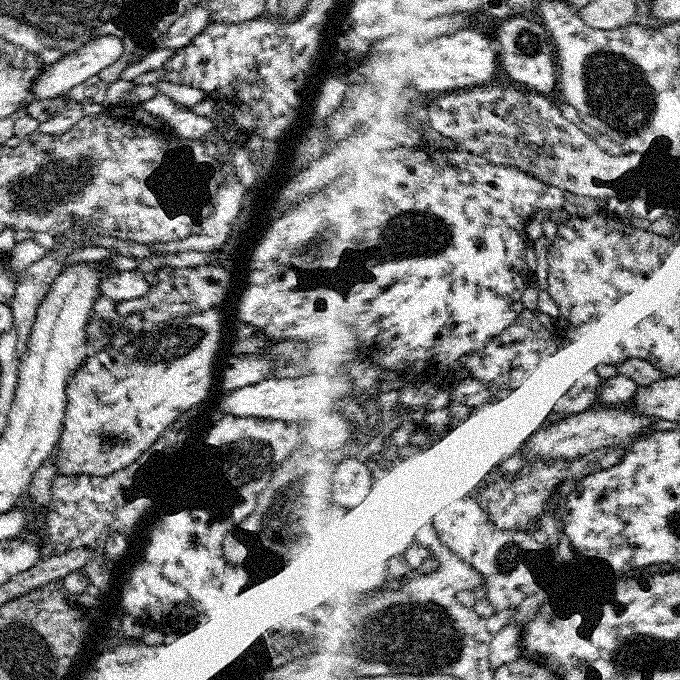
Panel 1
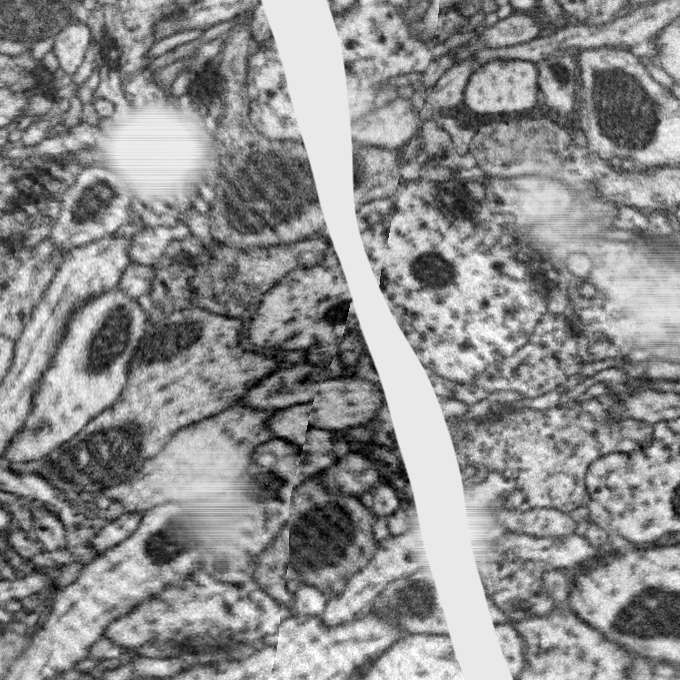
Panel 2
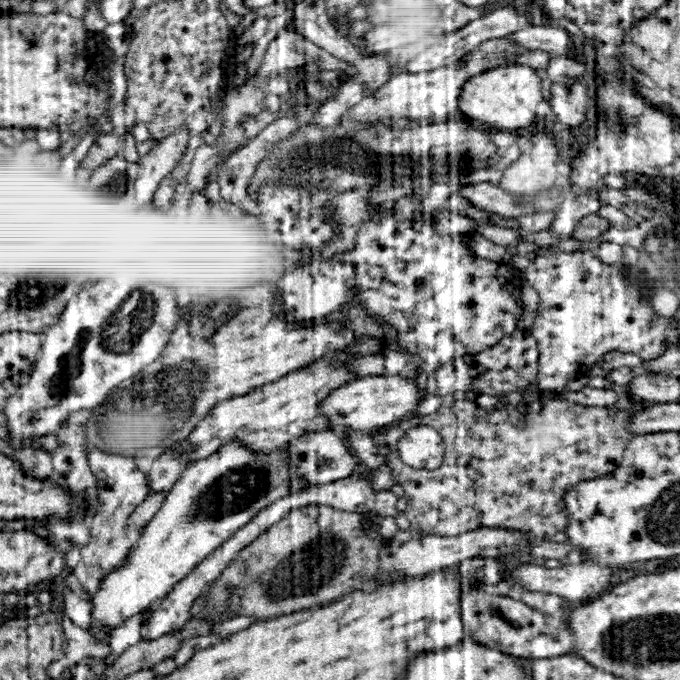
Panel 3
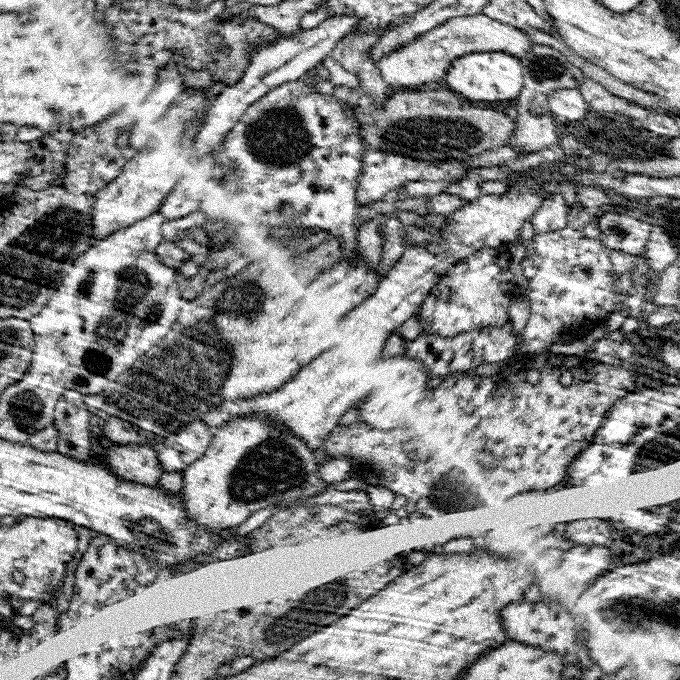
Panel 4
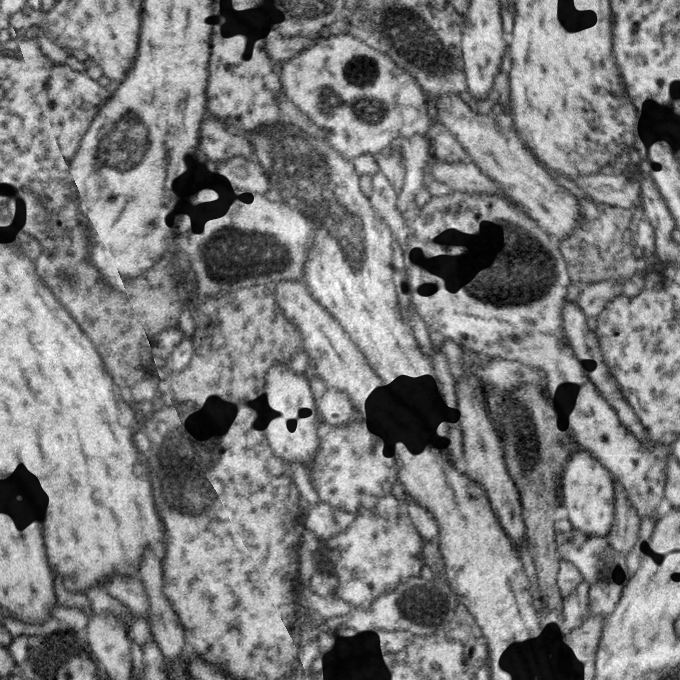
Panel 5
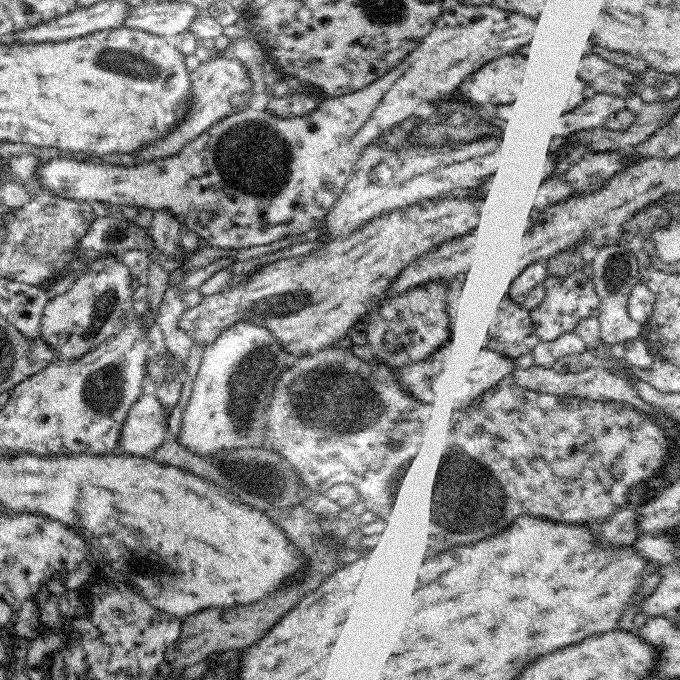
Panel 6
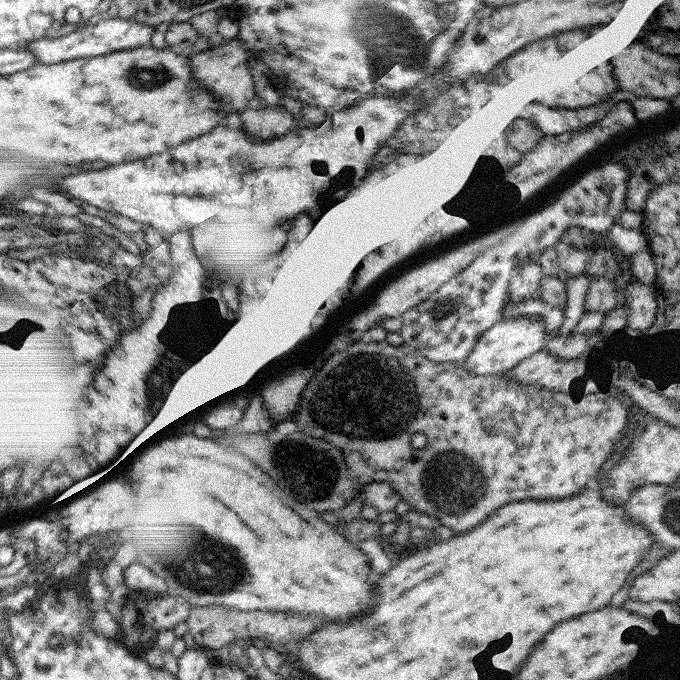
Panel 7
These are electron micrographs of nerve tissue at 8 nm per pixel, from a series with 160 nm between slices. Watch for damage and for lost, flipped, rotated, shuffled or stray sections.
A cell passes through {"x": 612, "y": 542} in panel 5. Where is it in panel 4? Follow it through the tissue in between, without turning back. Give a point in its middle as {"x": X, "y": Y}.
{"x": 426, "y": 60}

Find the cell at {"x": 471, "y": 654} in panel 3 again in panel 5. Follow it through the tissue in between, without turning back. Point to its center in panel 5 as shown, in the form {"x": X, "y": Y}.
{"x": 9, "y": 542}

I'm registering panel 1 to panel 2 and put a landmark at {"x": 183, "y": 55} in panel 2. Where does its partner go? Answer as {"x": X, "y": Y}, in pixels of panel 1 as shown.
{"x": 230, "y": 50}

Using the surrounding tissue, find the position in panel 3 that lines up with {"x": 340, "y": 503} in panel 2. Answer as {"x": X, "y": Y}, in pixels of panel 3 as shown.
{"x": 347, "y": 511}

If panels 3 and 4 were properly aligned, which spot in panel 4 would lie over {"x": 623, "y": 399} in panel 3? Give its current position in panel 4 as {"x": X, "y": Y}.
{"x": 609, "y": 364}

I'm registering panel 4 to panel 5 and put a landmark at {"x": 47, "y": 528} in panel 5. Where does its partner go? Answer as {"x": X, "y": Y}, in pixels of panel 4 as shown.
{"x": 518, "y": 635}

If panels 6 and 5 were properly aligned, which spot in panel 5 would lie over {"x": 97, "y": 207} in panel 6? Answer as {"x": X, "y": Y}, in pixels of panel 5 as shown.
{"x": 456, "y": 91}

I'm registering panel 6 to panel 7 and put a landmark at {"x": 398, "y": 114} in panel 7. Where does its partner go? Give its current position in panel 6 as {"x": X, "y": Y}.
{"x": 364, "y": 121}

